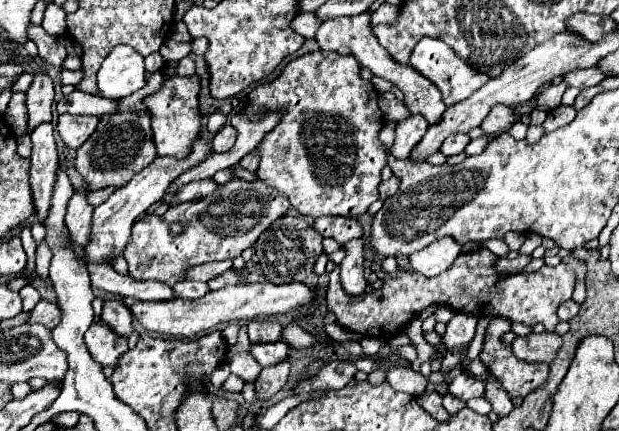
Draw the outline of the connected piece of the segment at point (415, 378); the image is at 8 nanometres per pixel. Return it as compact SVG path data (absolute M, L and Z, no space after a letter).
M395 367L395 369L387 371L387 383L395 391L405 391L413 397L423 395L423 391L427 387L427 379L421 373L415 373L411 367Z

